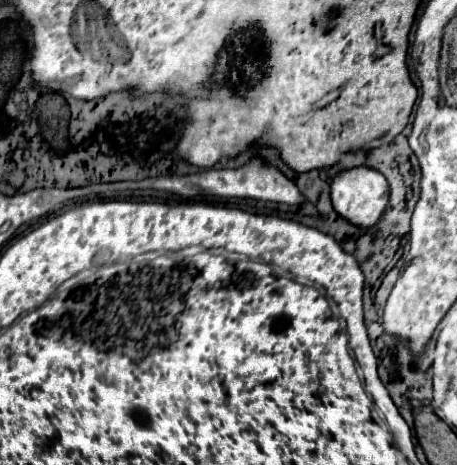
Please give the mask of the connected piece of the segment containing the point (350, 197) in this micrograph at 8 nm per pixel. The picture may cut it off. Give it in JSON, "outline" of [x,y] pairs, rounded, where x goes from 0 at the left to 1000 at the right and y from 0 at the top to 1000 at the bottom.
{"outline":[[[788,355],[788,359],[770,359],[770,363],[757,363],[757,368],[744,368],[722,394],[722,419],[726,419],[731,449],[748,467],[757,467],[766,480],[788,484],[788,488],[814,488],[814,484],[827,480],[832,462],[845,449],[845,437],[849,437],[849,389],[845,389],[845,381],[832,368],[823,368],[814,359],[801,359],[801,355]]]}

